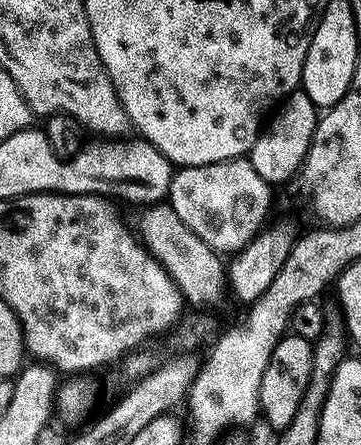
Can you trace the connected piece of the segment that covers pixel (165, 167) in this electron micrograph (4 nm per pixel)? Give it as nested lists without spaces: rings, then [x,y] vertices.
[[[120,138],[110,143],[94,142],[91,148],[83,147],[69,160],[58,164],[58,188],[66,188],[69,196],[88,196],[101,186],[103,193],[111,192],[122,200],[137,206],[147,206],[165,201],[170,194],[170,183],[175,165],[156,146],[141,138]]]

